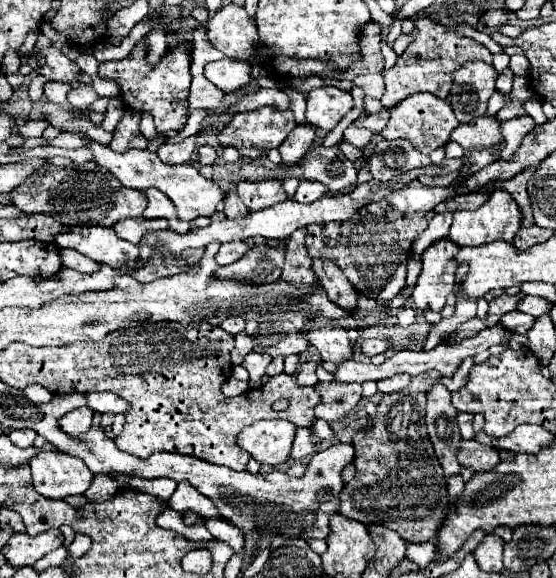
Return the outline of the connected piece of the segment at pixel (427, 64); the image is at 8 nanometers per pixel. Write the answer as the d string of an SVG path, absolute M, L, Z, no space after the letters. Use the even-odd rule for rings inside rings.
M420 18L420 36L406 48L402 56L398 56L396 64L392 68L386 68L382 72L384 76L384 96L382 96L382 106L384 108L394 108L400 104L406 96L416 94L416 92L430 92L438 98L446 98L450 92L450 82L452 82L452 70L468 60L484 60L492 62L492 54L488 48L478 44L472 38L462 38L452 32L448 32L444 26L432 22L430 18Z

